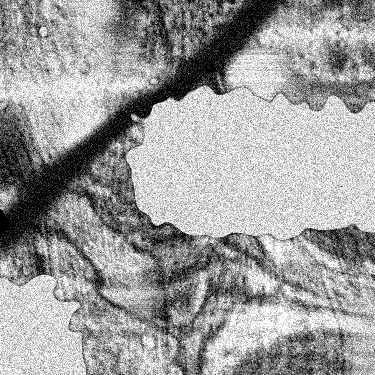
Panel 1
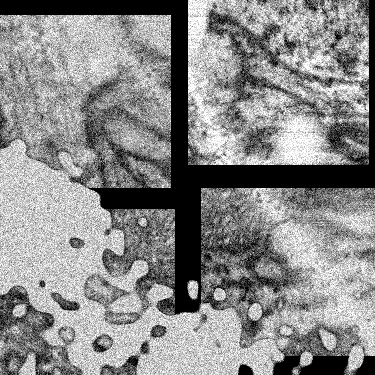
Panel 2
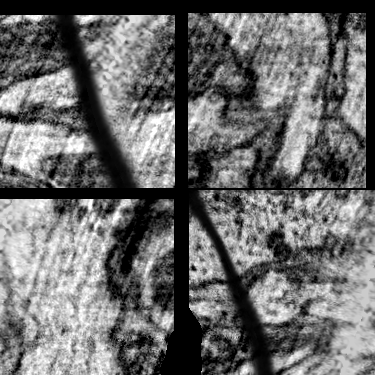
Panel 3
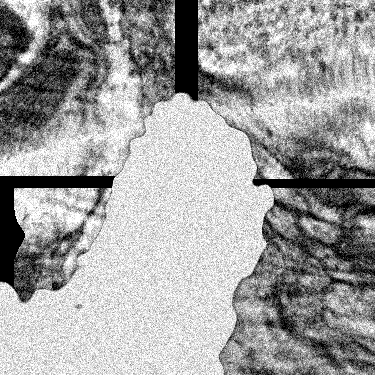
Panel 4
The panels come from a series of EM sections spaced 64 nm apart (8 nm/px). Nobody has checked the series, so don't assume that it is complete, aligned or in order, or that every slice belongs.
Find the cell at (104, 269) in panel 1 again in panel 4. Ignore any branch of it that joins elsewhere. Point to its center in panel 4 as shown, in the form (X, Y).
(245, 305)

